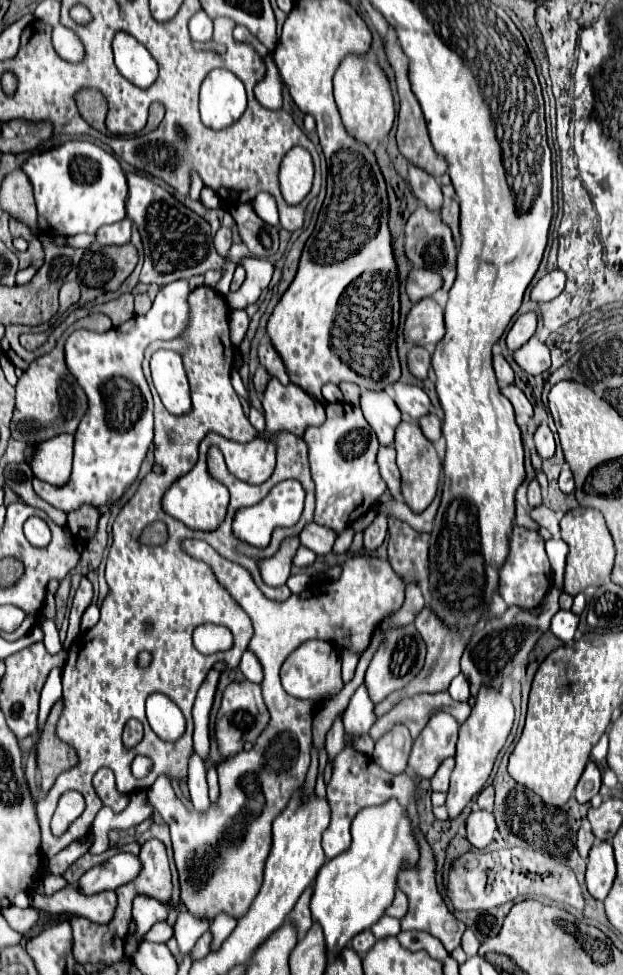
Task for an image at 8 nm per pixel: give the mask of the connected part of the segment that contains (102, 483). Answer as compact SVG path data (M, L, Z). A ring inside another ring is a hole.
M177 280L159 290L145 316L133 316L123 326L111 328L105 334L77 330L69 336L65 344L67 366L83 386L89 398L89 410L77 430L71 482L63 488L53 488L33 478L35 492L55 508L71 512L81 504L115 506L137 478L139 466L154 438L154 403L141 370L143 352L153 340L183 336L189 324L189 292L189 282Z

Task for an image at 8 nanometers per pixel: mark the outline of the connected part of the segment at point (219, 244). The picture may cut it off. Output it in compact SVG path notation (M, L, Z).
M219 228L215 234L215 249L221 258L229 262L229 248L231 248L231 230L229 228Z

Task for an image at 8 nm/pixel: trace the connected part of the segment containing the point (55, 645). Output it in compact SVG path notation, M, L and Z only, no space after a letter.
M45 618L41 622L41 630L43 630L43 644L45 648L51 652L51 654L57 654L63 650L63 644L59 640L59 634L57 634L57 628L55 628L55 622Z

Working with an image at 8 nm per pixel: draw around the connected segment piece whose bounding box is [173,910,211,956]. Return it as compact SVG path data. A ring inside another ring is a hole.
M179 910L179 918L177 918L177 924L173 926L173 930L175 930L175 938L177 938L177 944L179 944L181 956L193 950L195 942L201 938L203 932L209 930L209 926L211 926L211 920L197 918L189 912Z

